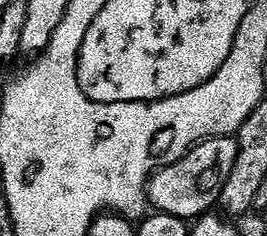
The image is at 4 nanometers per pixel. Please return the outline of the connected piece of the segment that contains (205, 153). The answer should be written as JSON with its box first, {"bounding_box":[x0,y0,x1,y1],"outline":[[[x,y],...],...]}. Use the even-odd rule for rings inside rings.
{"bounding_box":[147,136,239,219],"outline":[[[234,136],[208,137],[206,141],[200,141],[198,145],[192,145],[191,150],[181,159],[177,159],[172,165],[165,165],[155,170],[151,180],[147,183],[147,199],[152,210],[160,213],[168,213],[174,217],[184,219],[198,219],[208,212],[212,204],[216,204],[219,192],[223,189],[225,179],[233,167],[233,163],[239,154],[239,142]]]}

